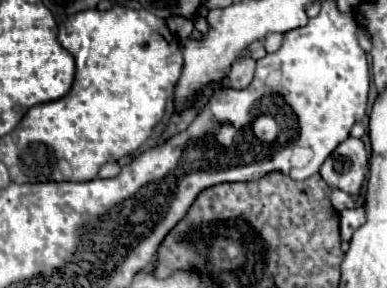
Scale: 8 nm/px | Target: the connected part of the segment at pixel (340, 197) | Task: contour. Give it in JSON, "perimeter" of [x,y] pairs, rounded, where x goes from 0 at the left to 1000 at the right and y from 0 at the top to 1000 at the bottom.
{"perimeter":[[[858,660],[858,715],[873,729],[873,736],[884,736],[884,729],[894,729],[894,722],[915,722],[920,715],[920,701],[915,701],[915,688],[904,681],[904,674],[894,674],[894,667],[884,667],[884,660]]]}

